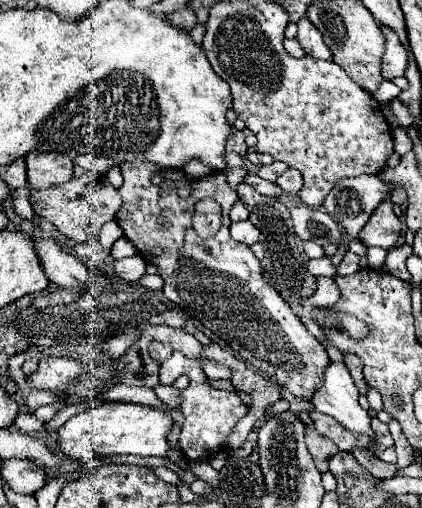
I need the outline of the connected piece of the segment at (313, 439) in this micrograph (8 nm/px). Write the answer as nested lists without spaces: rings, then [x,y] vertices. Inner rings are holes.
[[[313,425],[305,433],[305,443],[307,443],[307,449],[309,449],[309,453],[311,453],[313,461],[315,461],[315,467],[319,469],[319,473],[327,473],[329,471],[329,459],[339,451],[337,445],[327,441],[319,433],[315,433]]]

